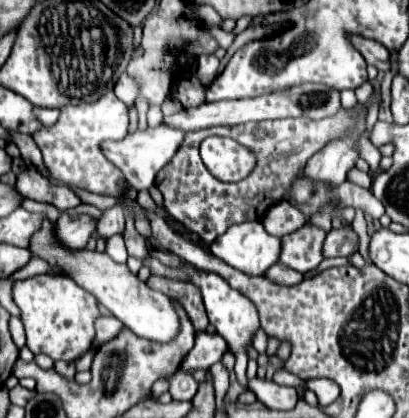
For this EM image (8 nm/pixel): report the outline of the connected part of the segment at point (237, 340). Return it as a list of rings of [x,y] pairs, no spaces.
[[[147,256],[147,258],[143,258],[143,266],[147,266],[151,270],[151,274],[155,274],[155,276],[163,276],[163,278],[169,278],[169,280],[181,280],[181,282],[191,282],[191,284],[195,284],[201,290],[209,322],[217,328],[217,334],[221,334],[225,338],[225,342],[229,346],[229,352],[233,352],[233,356],[235,356],[235,374],[237,374],[237,380],[243,386],[247,386],[247,376],[245,376],[245,370],[247,370],[247,348],[253,344],[253,336],[259,330],[259,312],[257,312],[257,306],[249,298],[245,298],[239,290],[231,288],[215,272],[199,270],[197,266],[191,266],[185,260],[181,260],[181,264],[177,268],[171,268],[171,266],[163,264],[161,260],[157,260],[155,256]]]

